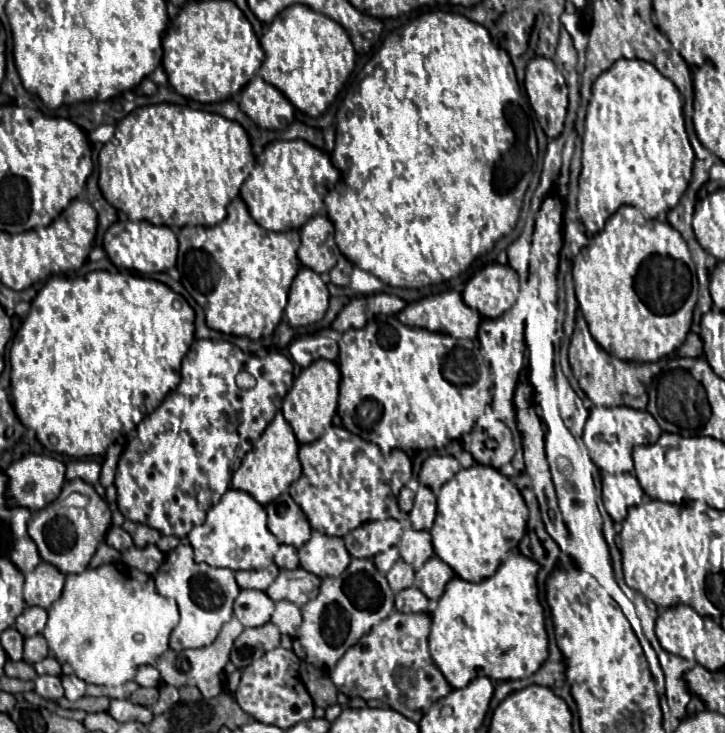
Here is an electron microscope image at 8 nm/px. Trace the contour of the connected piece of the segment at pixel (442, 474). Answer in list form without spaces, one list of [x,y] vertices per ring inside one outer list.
[[[432,455],[424,461],[420,479],[424,485],[438,491],[440,485],[444,485],[448,479],[452,479],[460,471],[460,467],[462,465],[452,455]]]

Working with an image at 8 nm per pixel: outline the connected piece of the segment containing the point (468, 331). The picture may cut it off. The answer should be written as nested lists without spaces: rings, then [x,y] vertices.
[[[458,291],[408,303],[398,313],[398,319],[406,325],[446,333],[452,337],[474,337],[482,321],[480,313],[470,309]]]

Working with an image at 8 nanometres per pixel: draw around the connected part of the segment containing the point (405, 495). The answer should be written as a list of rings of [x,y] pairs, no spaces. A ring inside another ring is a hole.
[[[404,487],[404,489],[400,491],[400,497],[398,497],[400,511],[402,511],[404,515],[408,515],[408,513],[410,513],[410,509],[412,509],[412,501],[414,501],[414,493],[412,493],[412,489]]]

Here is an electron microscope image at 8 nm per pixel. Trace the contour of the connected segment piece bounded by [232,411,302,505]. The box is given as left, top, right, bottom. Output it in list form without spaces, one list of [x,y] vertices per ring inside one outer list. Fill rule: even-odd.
[[[278,411],[272,423],[262,433],[262,437],[242,459],[242,465],[232,477],[232,487],[250,493],[260,505],[266,505],[268,501],[276,499],[282,491],[286,491],[290,483],[300,477],[300,473],[302,473],[302,465],[298,461],[298,441],[294,437],[292,427],[284,419],[284,415]]]

